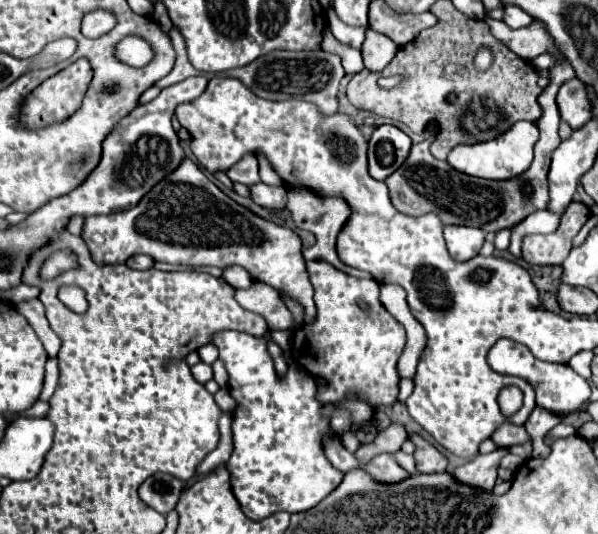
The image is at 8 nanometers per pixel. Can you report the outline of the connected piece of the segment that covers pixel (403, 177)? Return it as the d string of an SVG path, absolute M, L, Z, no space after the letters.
M569 62L557 64L555 68L551 68L551 84L539 96L539 104L543 108L543 116L537 122L537 126L541 130L541 138L535 144L535 162L531 164L531 168L525 174L521 174L519 178L513 178L513 180L499 180L499 182L461 174L455 168L451 168L447 162L431 156L431 152L429 152L429 146L433 142L433 136L431 136L419 144L413 144L409 158L401 164L401 168L397 168L385 180L395 208L409 216L423 216L423 214L435 212L443 224L475 226L485 232L499 232L503 228L511 230L521 220L525 220L529 214L533 214L537 210L545 210L549 204L547 172L549 172L549 164L551 164L551 154L561 144L561 138L557 132L561 118L559 118L559 108L557 108L555 96L557 96L559 86L573 76L575 76L575 72Z

